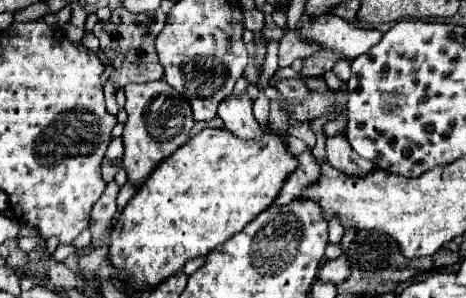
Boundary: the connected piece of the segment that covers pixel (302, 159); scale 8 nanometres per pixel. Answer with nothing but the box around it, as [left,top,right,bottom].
[275,151,319,205]

